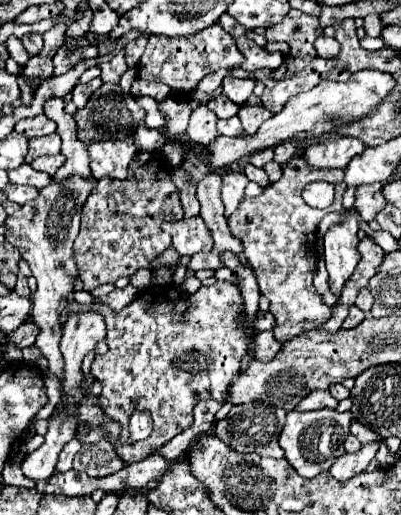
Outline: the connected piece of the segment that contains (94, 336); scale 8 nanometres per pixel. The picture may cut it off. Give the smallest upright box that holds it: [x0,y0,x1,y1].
[60,311,106,401]

